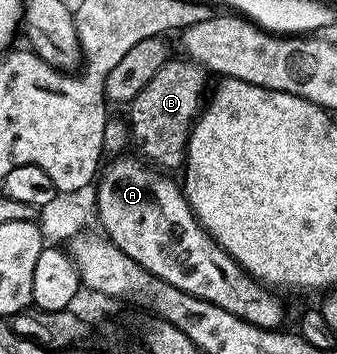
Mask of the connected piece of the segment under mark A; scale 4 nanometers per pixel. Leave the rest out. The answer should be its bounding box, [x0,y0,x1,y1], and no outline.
[96,157,285,329]

